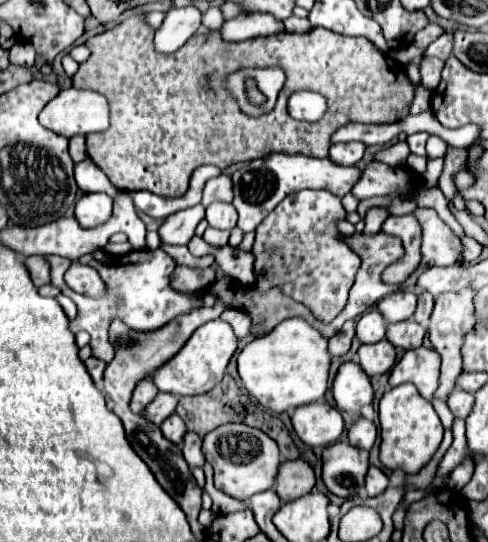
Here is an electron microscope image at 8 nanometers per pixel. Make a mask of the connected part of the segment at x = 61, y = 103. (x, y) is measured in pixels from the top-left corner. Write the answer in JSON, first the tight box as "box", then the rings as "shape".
{"box":[40,88,110,138],"shape":[[[68,88],[60,90],[60,94],[50,100],[44,110],[40,112],[40,122],[44,128],[52,130],[54,134],[72,138],[72,136],[86,136],[90,132],[104,132],[110,124],[110,108],[108,102],[102,94],[92,92],[92,90],[78,90],[78,88]]]}

